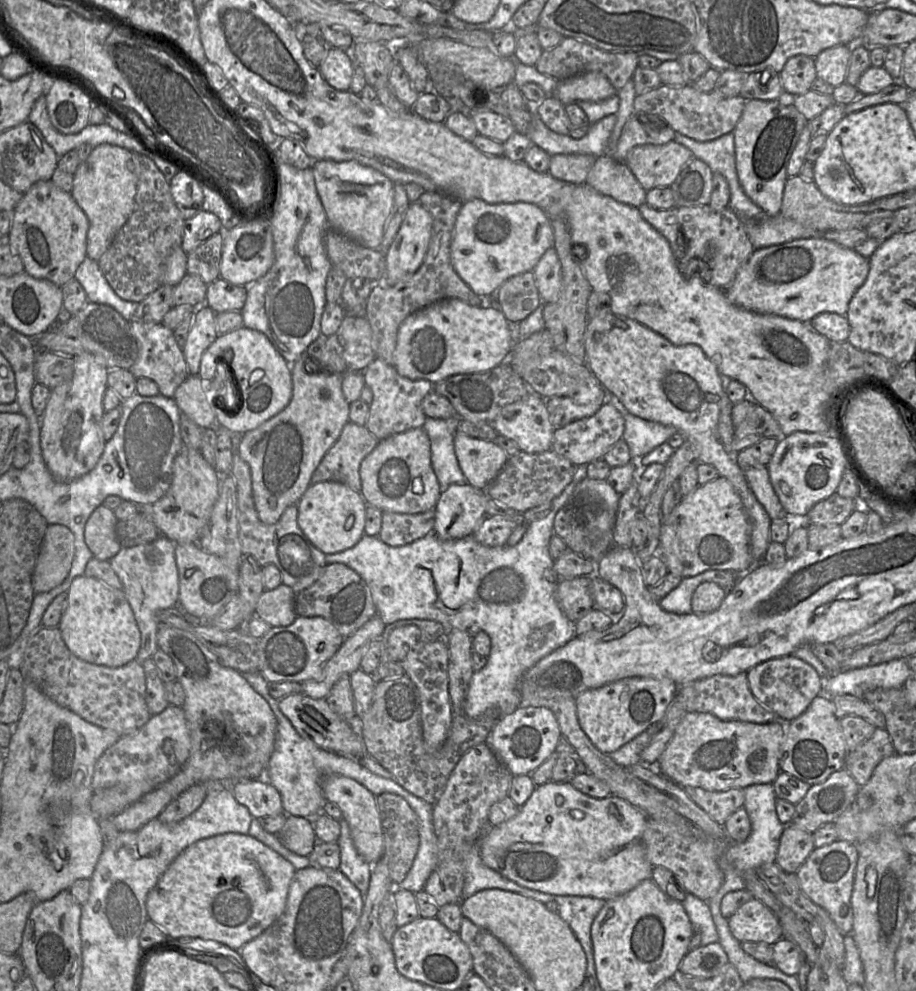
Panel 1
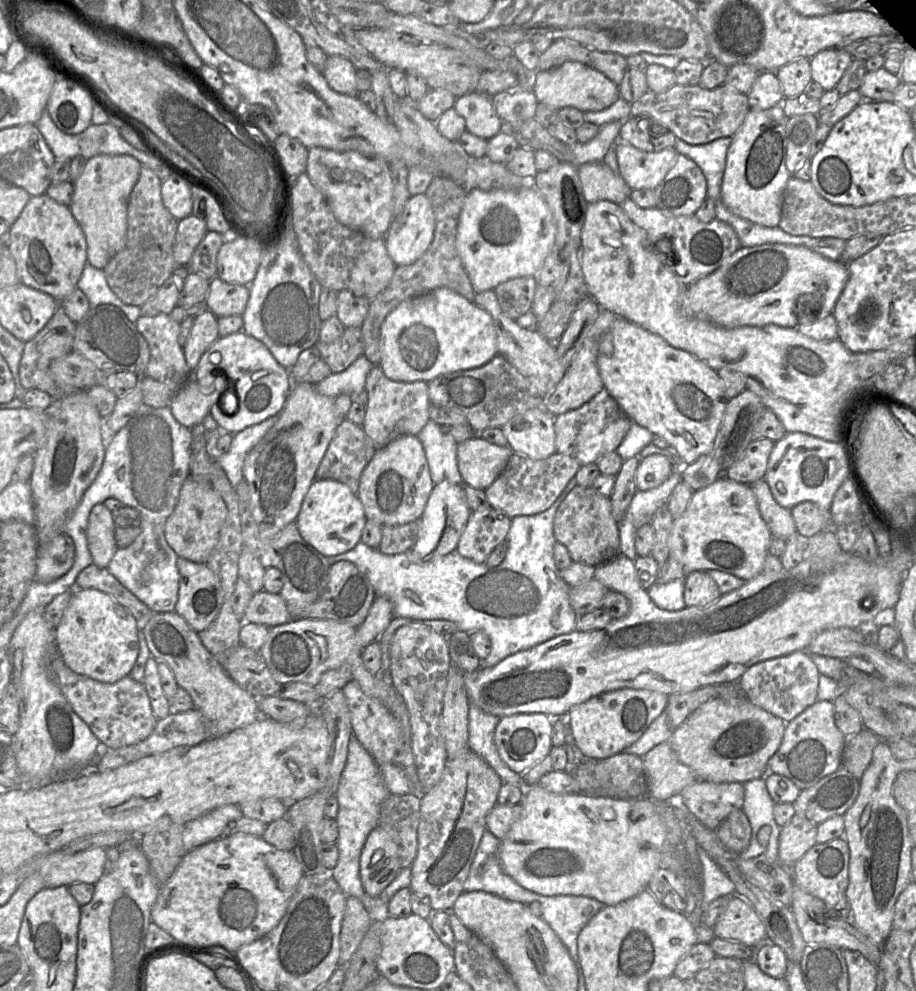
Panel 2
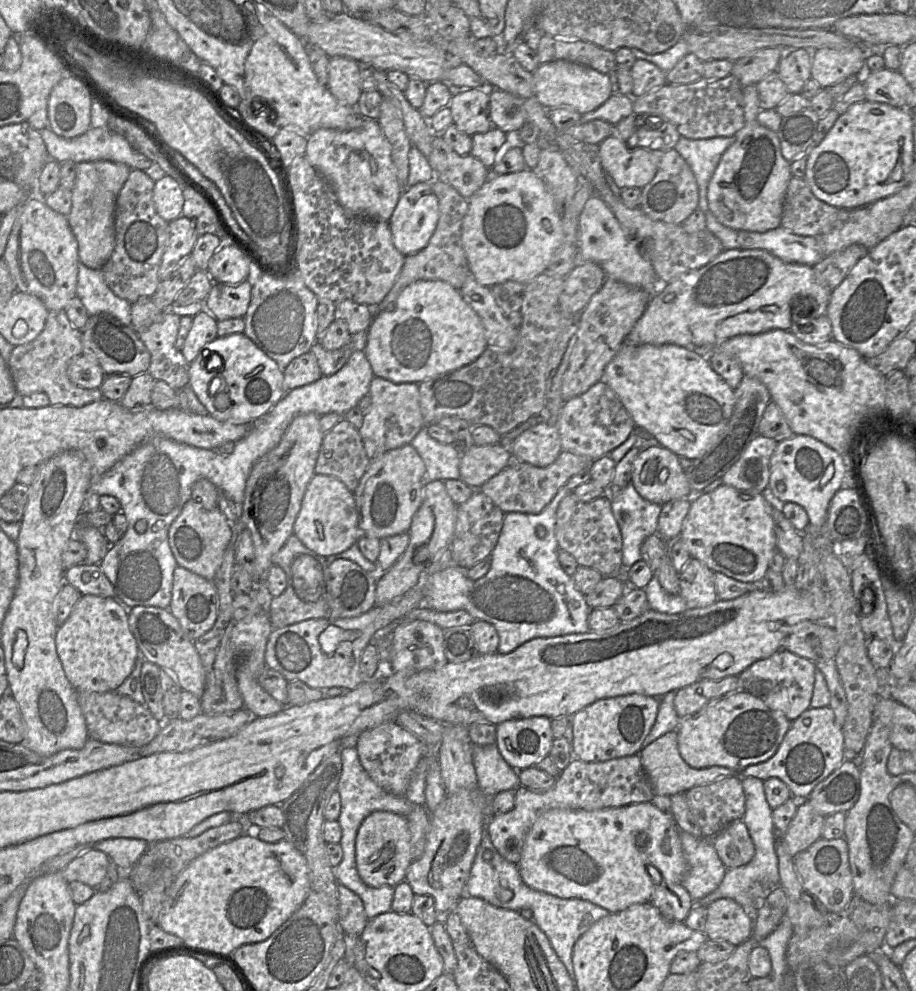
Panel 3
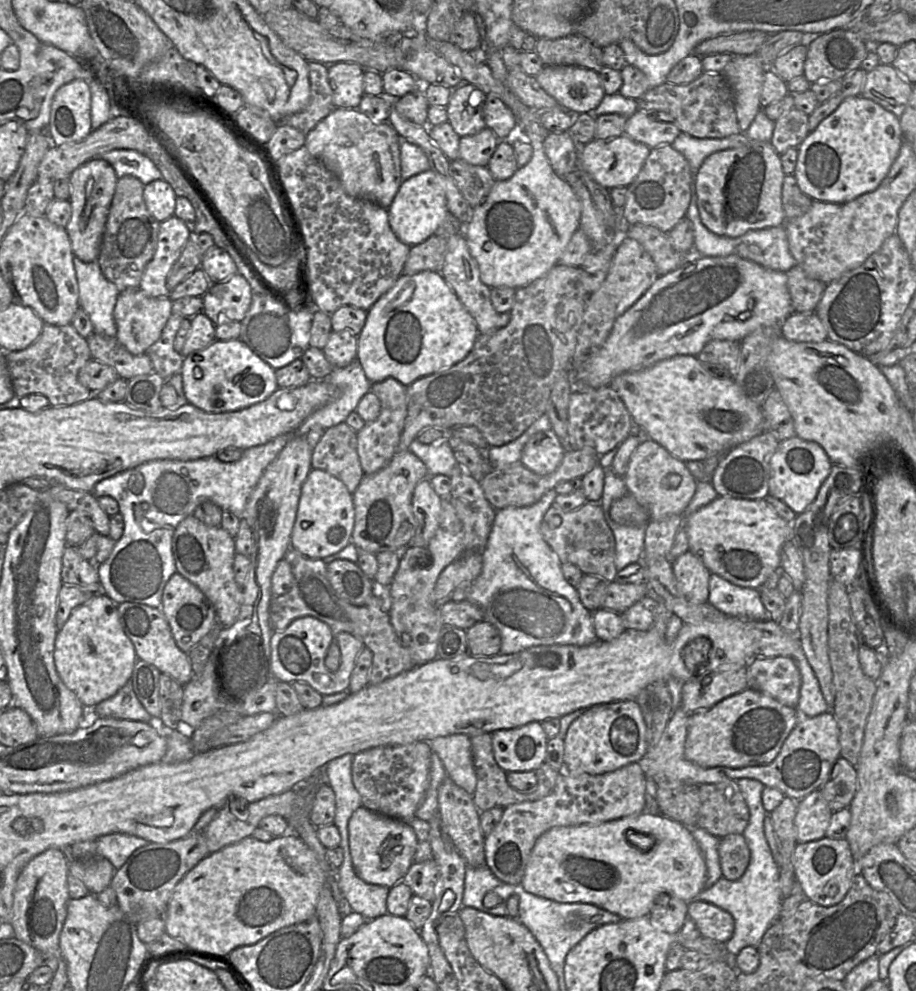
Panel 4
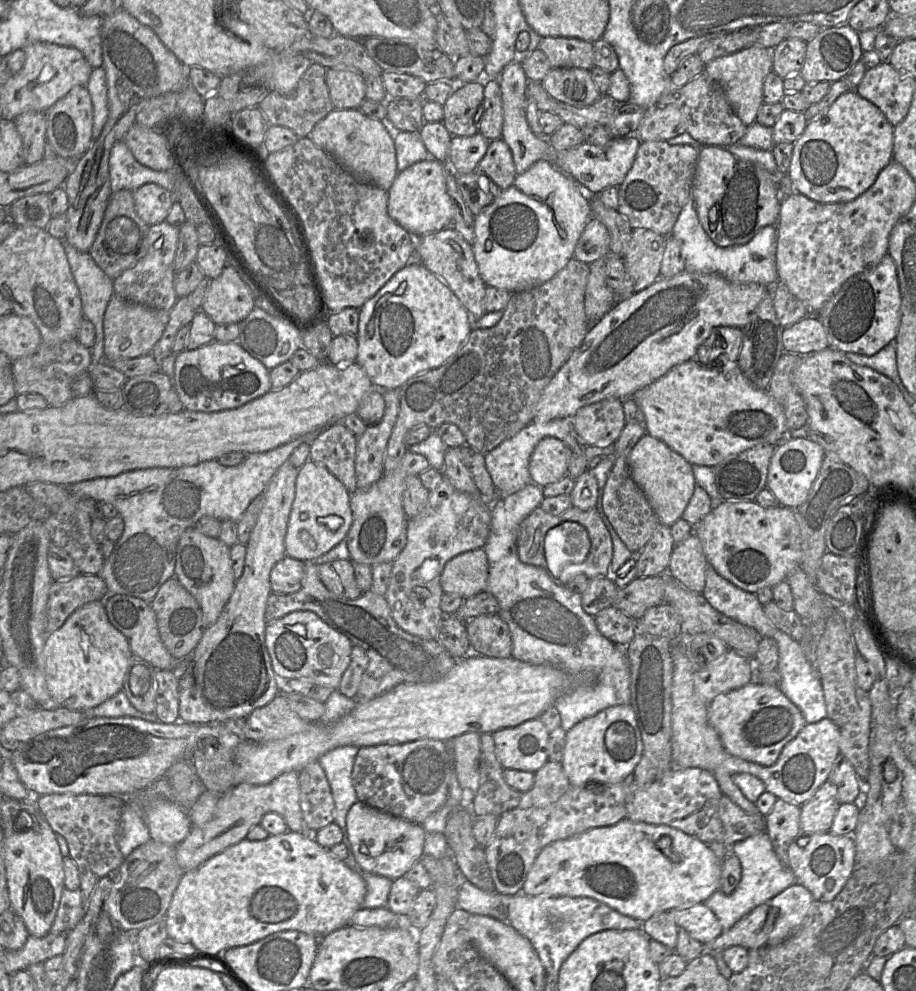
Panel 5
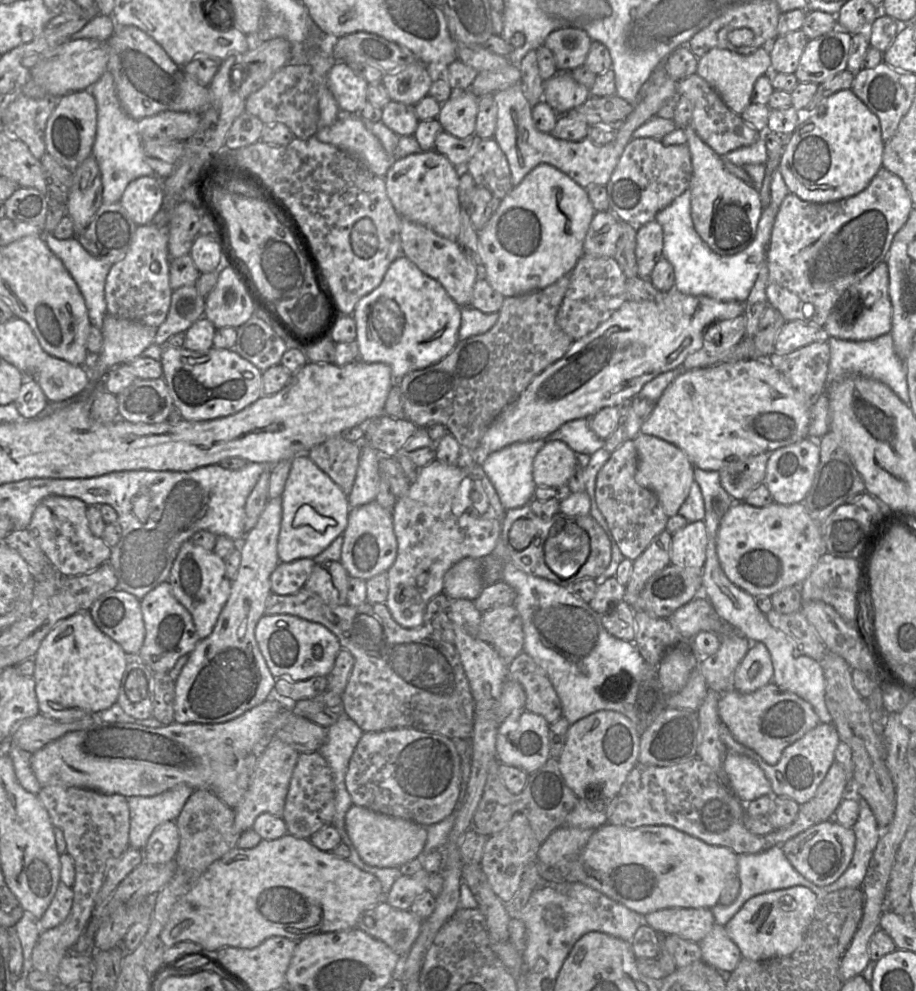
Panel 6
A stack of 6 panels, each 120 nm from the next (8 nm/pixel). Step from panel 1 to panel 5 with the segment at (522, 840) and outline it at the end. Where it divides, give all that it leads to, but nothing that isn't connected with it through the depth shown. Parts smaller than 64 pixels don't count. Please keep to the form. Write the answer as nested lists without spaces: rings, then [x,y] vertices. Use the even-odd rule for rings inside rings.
[[[624,819],[545,846],[529,870],[521,892],[528,896],[588,897],[644,922],[661,912],[704,903],[720,889],[722,863],[709,845],[679,829]]]

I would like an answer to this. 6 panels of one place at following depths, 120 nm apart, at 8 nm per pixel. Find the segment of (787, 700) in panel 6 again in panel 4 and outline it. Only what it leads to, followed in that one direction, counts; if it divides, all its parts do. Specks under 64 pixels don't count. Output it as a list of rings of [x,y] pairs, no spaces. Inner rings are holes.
[[[746,688],[723,699],[712,707],[698,709],[695,713],[689,714],[684,757],[704,768],[717,766],[744,768],[769,764],[779,753],[784,741],[796,726],[799,718],[800,714],[796,708],[788,707],[766,694]]]

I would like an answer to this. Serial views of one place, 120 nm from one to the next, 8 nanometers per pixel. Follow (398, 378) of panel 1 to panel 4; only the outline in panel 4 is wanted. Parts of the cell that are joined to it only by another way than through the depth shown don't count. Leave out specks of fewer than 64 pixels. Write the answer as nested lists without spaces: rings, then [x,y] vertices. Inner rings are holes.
[[[386,378],[382,382],[373,383],[371,391],[381,402],[381,412],[373,422],[368,422],[357,432],[358,455],[365,475],[376,473],[392,460],[404,429],[408,414],[407,386],[394,378]]]

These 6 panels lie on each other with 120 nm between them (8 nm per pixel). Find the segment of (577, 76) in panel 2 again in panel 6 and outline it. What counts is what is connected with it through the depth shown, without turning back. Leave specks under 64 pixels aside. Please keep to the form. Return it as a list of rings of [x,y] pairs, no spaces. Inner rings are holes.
[[[557,70],[554,76],[544,81],[544,94],[543,100],[558,114],[563,115],[581,106],[590,97],[590,90],[578,83],[571,74],[571,71]]]

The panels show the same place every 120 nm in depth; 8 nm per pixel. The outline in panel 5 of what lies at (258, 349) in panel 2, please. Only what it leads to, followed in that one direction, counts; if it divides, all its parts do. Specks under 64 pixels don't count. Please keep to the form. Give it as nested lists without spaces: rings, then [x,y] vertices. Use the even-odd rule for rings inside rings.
[[[214,340],[197,349],[185,349],[177,354],[172,387],[184,409],[205,413],[218,412],[238,408],[271,391],[269,371],[238,341]]]

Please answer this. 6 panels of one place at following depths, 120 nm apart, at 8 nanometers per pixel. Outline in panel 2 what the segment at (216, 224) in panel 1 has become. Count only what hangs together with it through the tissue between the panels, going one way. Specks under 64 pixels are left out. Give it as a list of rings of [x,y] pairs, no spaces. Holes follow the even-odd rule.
[[[189,215],[178,221],[173,244],[173,257],[176,267],[188,266],[188,263],[207,232],[205,220]]]

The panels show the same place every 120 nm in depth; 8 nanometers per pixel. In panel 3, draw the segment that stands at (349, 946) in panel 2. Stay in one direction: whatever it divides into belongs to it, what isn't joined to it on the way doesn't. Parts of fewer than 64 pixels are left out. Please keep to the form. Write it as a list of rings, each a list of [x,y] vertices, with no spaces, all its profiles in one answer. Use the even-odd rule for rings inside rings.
[[[338,882],[337,895],[340,930],[345,934],[360,935],[369,920],[361,898]]]

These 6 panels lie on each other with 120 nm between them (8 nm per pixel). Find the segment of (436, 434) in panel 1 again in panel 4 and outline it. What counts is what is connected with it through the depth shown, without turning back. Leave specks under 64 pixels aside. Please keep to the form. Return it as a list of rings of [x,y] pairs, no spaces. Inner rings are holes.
[[[414,439],[409,446],[409,451],[422,460],[427,467],[429,476],[451,477],[454,467],[458,464],[447,439],[432,444],[423,444]]]

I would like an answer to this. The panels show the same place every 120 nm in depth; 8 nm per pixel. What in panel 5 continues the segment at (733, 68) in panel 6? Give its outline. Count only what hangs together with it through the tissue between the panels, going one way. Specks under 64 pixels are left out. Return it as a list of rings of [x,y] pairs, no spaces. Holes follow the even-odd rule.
[[[751,46],[716,58],[707,63],[704,69],[704,73],[722,87],[736,115],[747,127],[756,122],[757,112],[763,105],[764,79],[771,71],[771,50],[763,46]]]

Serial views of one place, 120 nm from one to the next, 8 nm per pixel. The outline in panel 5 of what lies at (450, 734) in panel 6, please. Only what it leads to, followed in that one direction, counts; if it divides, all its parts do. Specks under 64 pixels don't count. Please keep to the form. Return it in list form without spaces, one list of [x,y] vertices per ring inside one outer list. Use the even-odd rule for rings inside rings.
[[[314,561],[304,563],[304,577],[298,591],[291,594],[270,594],[265,613],[266,622],[275,621],[294,611],[312,611],[330,627],[349,638],[353,646],[363,648],[368,656],[368,664],[354,697],[356,704],[369,701],[401,683],[437,681],[458,660],[462,660],[454,659],[437,638],[426,640],[402,630],[394,621],[385,596],[368,591],[356,599],[339,597],[322,583],[318,565]]]

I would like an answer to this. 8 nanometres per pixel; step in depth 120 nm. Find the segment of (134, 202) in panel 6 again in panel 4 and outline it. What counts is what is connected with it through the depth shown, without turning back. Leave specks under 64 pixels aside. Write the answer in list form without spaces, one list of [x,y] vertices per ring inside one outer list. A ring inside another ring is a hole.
[[[164,179],[144,185],[144,202],[149,213],[158,222],[163,222],[174,215],[176,197],[173,188]]]

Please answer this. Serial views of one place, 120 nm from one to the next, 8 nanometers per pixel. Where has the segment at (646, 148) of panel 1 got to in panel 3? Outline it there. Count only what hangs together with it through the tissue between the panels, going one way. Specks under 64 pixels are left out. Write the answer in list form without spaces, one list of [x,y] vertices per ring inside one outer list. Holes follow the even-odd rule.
[[[613,134],[598,145],[601,165],[620,189],[642,189],[655,177],[665,152],[630,148]]]

